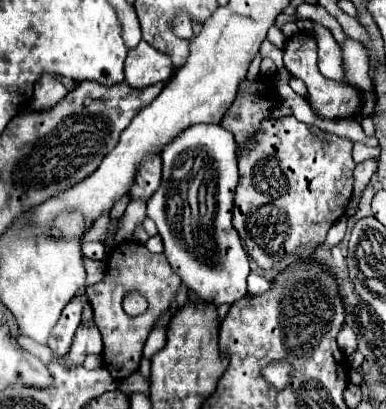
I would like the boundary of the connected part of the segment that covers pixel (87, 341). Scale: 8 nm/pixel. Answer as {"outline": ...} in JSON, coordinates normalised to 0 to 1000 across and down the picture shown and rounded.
{"outline":[[[205,797],[199,817],[189,826],[184,856],[179,866],[168,866],[168,875],[158,875],[158,885],[168,895],[210,895],[225,866],[241,861],[262,861],[267,841],[262,841],[262,817],[251,807],[251,797]]]}

